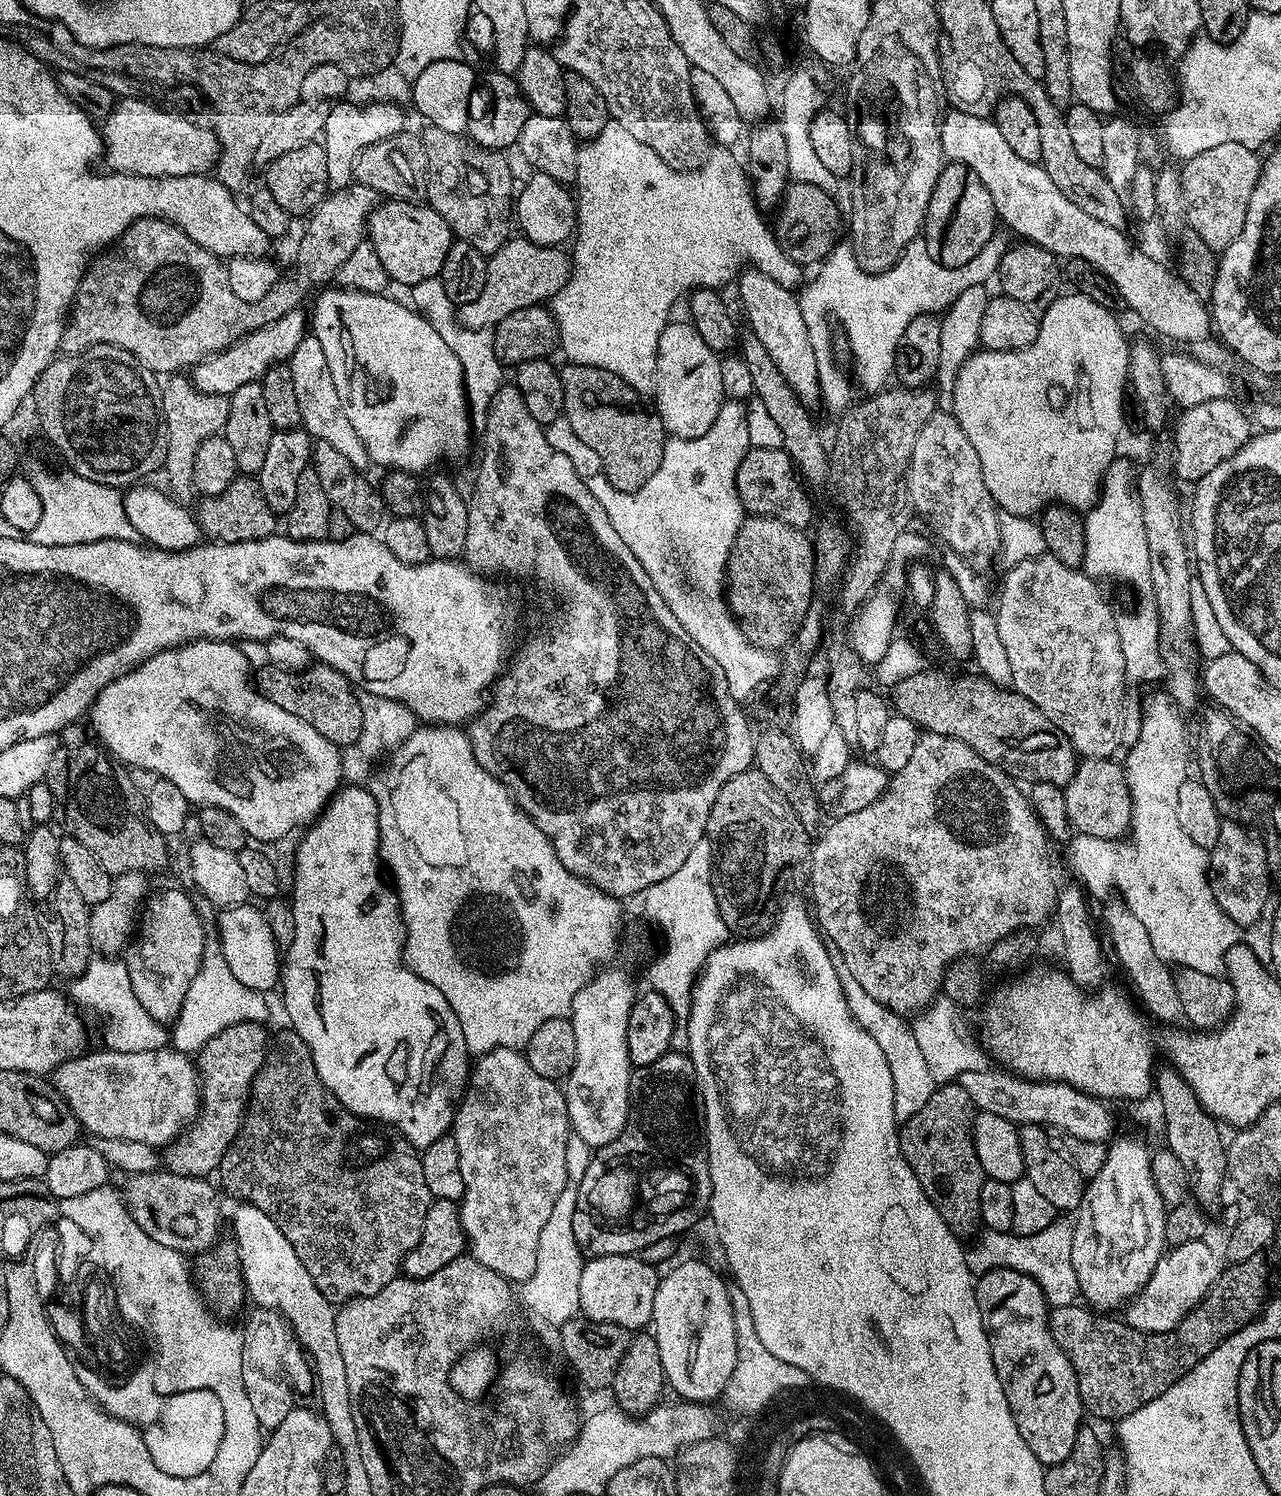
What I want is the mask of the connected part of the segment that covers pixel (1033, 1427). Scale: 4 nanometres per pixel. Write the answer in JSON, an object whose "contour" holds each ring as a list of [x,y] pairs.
{"contour":[[[995,1268],[984,1273],[975,1281],[975,1286],[978,1310],[982,1314],[990,1342],[990,1354],[994,1358],[994,1370],[998,1374],[998,1382],[1002,1382],[1002,1390],[1006,1394],[1010,1414],[1014,1414],[1018,1434],[1022,1434],[1026,1446],[1030,1446],[1030,1451],[1040,1464],[1061,1464],[1070,1458],[1070,1450],[1074,1450],[1074,1438],[1082,1426],[1083,1420],[1080,1419],[1086,1415],[1086,1409],[1080,1397],[1074,1366],[1070,1366],[1070,1358],[1066,1358],[1064,1351],[1054,1342],[1052,1327],[1048,1324],[1050,1305],[1042,1294],[1042,1286],[1038,1286],[1038,1282],[1026,1274],[1005,1268]]]}

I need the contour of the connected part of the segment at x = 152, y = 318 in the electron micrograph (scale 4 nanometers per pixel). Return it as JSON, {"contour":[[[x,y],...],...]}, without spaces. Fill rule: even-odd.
{"contour":[[[358,183],[347,184],[344,188],[337,188],[329,191],[324,200],[313,210],[307,217],[308,233],[300,240],[300,245],[296,248],[296,265],[293,266],[292,272],[288,272],[277,279],[276,285],[272,287],[266,294],[266,298],[262,298],[258,302],[242,302],[242,298],[238,298],[238,294],[234,294],[234,290],[230,290],[230,278],[228,277],[228,269],[225,261],[219,256],[215,256],[213,252],[207,252],[202,246],[198,246],[198,242],[191,240],[181,228],[175,228],[173,224],[166,220],[155,220],[153,216],[148,216],[145,220],[135,220],[133,224],[126,229],[124,233],[115,242],[99,253],[88,265],[84,271],[84,277],[80,279],[80,285],[76,291],[76,296],[72,299],[72,307],[70,315],[67,317],[64,333],[60,339],[60,347],[65,353],[85,352],[86,349],[92,348],[95,344],[109,344],[115,348],[121,348],[129,352],[134,358],[138,358],[138,362],[142,366],[149,368],[151,372],[157,374],[176,374],[185,368],[191,369],[193,366],[205,360],[207,356],[212,356],[215,352],[221,352],[224,348],[229,348],[236,340],[241,340],[246,334],[250,334],[254,330],[258,330],[262,326],[266,326],[270,322],[278,322],[278,318],[282,318],[282,314],[290,314],[290,310],[300,308],[303,305],[304,295],[311,288],[327,285],[329,282],[335,281],[338,270],[342,270],[342,262],[346,262],[346,258],[350,258],[350,253],[365,243],[366,229],[368,226],[368,215],[378,203],[378,194],[374,190],[370,190],[370,186],[362,186]]]}

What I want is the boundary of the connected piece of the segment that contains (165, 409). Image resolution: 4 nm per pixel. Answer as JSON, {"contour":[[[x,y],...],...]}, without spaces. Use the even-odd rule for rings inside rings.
{"contour":[[[176,374],[158,396],[158,403],[164,421],[164,437],[168,458],[168,466],[162,470],[162,476],[168,479],[171,495],[177,501],[188,502],[194,496],[194,489],[188,484],[188,478],[193,474],[194,454],[198,454],[198,446],[206,442],[206,438],[221,435],[226,426],[226,418],[230,414],[227,396],[199,392],[191,379]]]}

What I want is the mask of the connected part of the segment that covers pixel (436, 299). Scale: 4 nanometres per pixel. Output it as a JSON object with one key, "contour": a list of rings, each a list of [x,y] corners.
{"contour":[[[439,276],[426,278],[426,282],[411,285],[411,307],[421,316],[425,316],[438,330],[442,342],[450,346],[458,362],[462,364],[464,375],[464,390],[468,394],[468,411],[473,417],[482,418],[488,412],[490,402],[494,402],[494,394],[498,394],[501,384],[505,383],[505,365],[501,364],[498,354],[494,350],[494,338],[487,328],[464,328],[458,319],[458,308],[446,298],[445,287],[442,286]]]}

